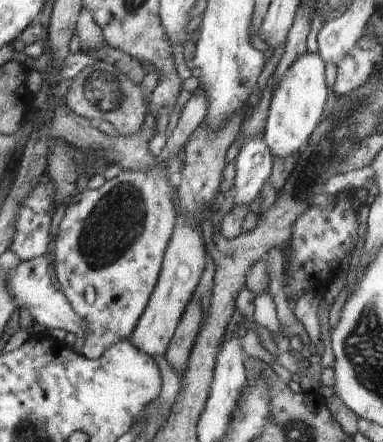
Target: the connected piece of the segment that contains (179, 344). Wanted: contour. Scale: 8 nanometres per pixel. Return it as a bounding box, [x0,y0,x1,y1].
[165,294,203,374]

